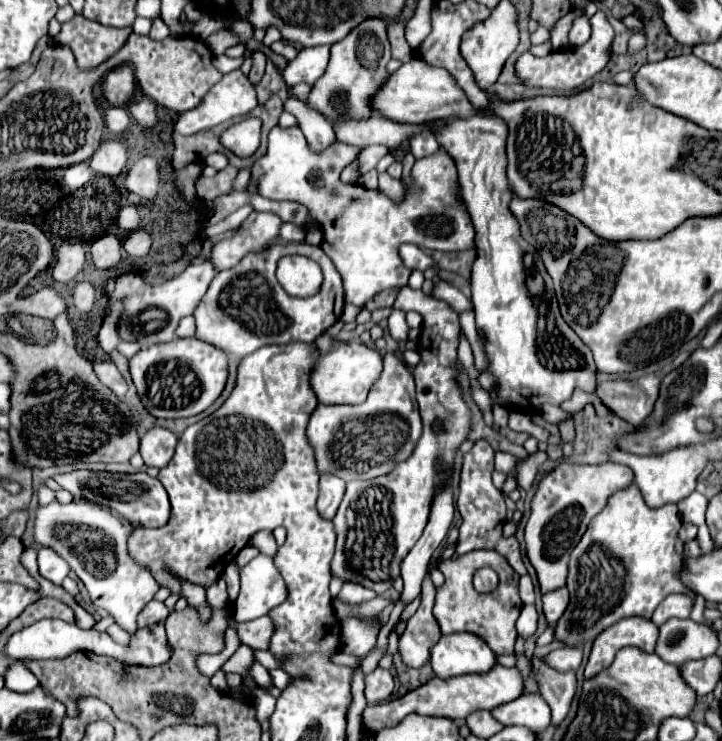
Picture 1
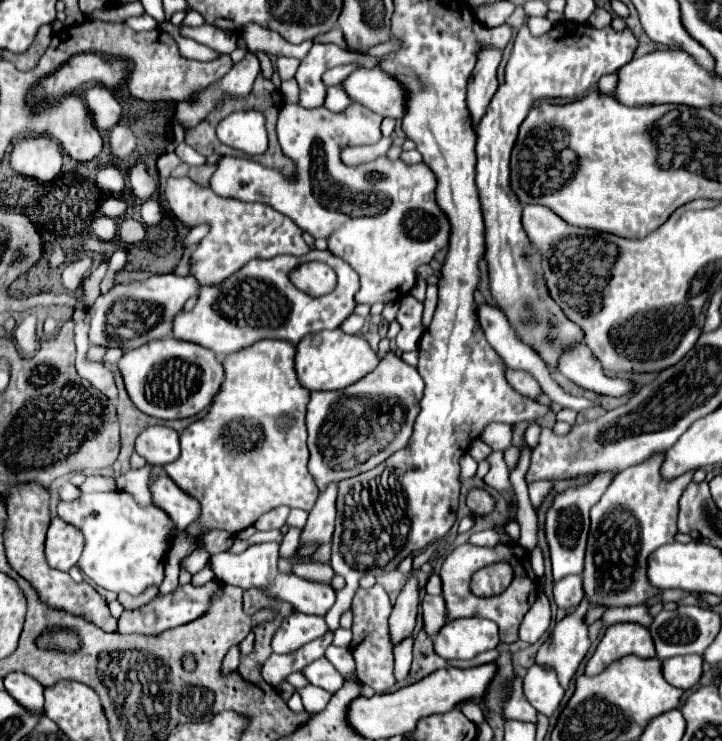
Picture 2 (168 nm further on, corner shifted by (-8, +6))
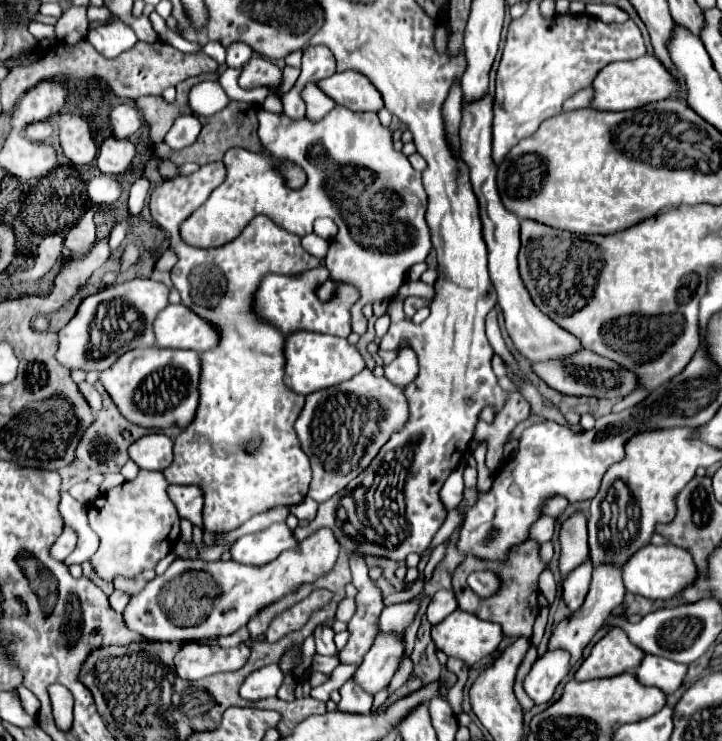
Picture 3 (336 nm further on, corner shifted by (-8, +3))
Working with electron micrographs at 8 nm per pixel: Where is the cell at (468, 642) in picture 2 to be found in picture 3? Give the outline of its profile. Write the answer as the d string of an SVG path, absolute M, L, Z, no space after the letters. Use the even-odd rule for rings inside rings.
M456 609L432 627L432 639L448 657L456 657L472 667L496 651L502 641L502 629L496 623Z

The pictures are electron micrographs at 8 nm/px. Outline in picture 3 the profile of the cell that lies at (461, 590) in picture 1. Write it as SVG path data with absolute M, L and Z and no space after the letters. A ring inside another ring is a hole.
M524 541L518 547L512 547L512 551L508 551L506 561L486 561L486 559L478 559L474 555L464 557L464 561L452 573L452 587L454 587L458 607L466 613L472 613L472 615L484 619L484 621L498 623L502 627L504 637L530 639L534 619L538 617L538 611L540 611L540 607L538 607L538 577L546 569L546 565L538 557L538 547L540 545L536 541ZM484 569L494 571L502 579L502 589L488 599L476 597L476 593L466 583L466 577L472 571L484 571Z

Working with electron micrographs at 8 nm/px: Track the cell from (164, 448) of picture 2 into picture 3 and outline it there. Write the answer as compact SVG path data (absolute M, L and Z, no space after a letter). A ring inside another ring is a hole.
M160 433L154 435L144 435L132 447L128 449L130 459L140 467L140 469L150 469L150 471L164 471L172 463L172 439Z

